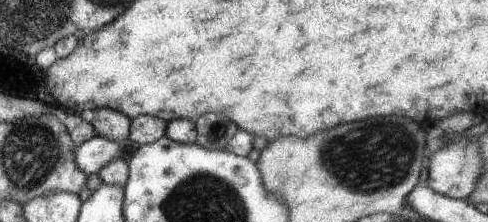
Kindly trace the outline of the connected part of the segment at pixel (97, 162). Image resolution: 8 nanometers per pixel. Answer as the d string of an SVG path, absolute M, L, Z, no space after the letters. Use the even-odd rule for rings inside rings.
M92 136L88 141L78 144L74 161L81 172L87 176L104 167L109 161L120 157L122 146L120 141L110 141L102 136Z

